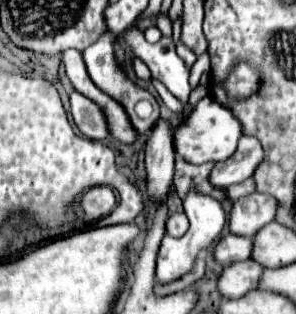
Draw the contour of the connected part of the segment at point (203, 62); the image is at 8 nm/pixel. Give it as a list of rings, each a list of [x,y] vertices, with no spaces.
[[[205,52],[205,54],[201,54],[201,56],[197,58],[197,62],[195,62],[193,68],[191,68],[191,82],[193,82],[193,89],[199,84],[201,74],[203,74],[203,72],[209,72],[209,70],[211,70],[211,60],[209,60],[209,54]]]

